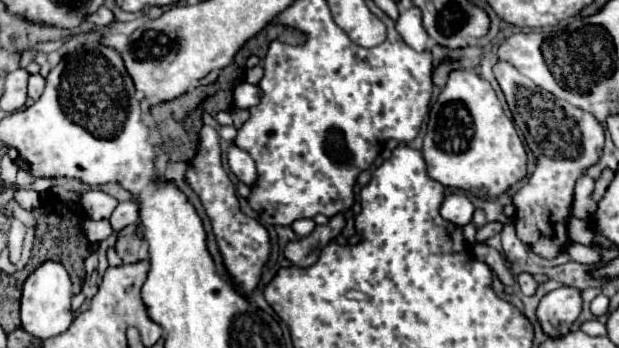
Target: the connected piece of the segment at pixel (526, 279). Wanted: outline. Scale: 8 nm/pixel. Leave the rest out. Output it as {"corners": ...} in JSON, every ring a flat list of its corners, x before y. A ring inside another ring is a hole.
{"corners":[[520,274,518,276,518,284,520,284,520,288,522,288,522,292,526,296,532,296,536,292,536,286,538,286,538,282,530,274]]}

